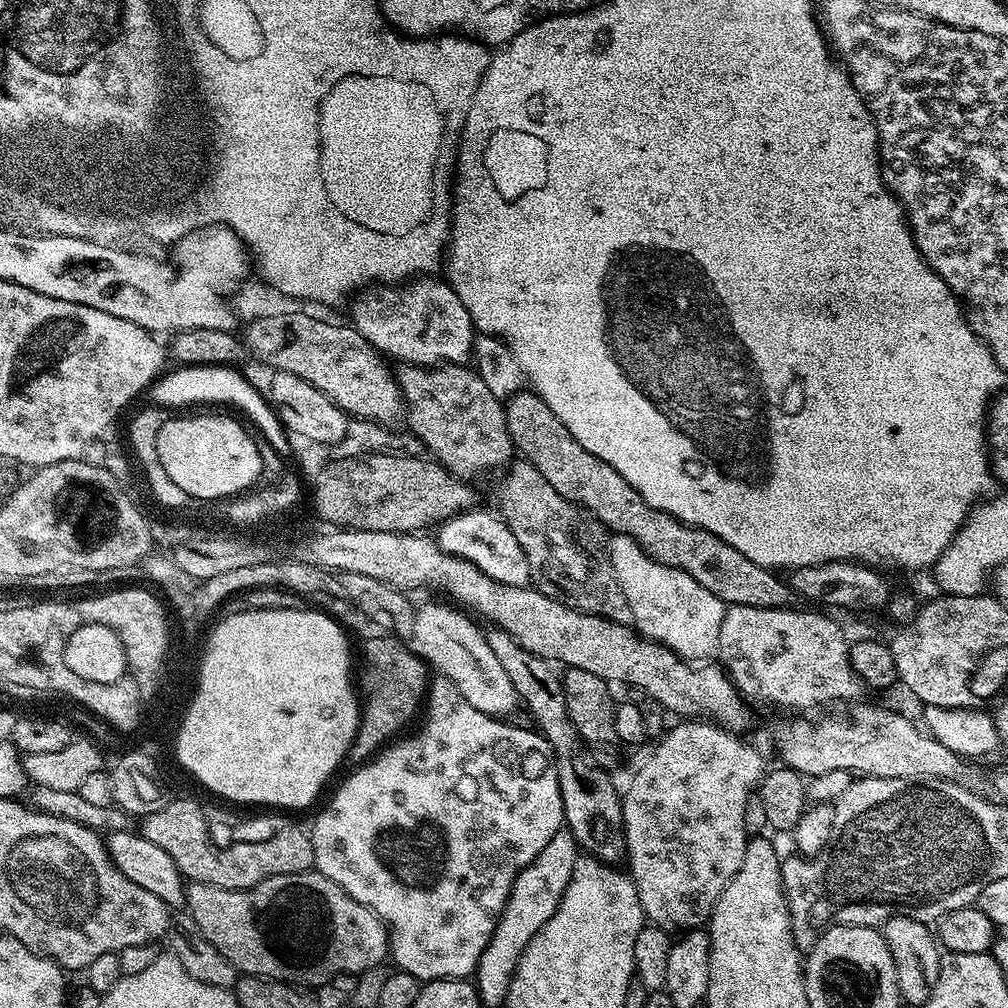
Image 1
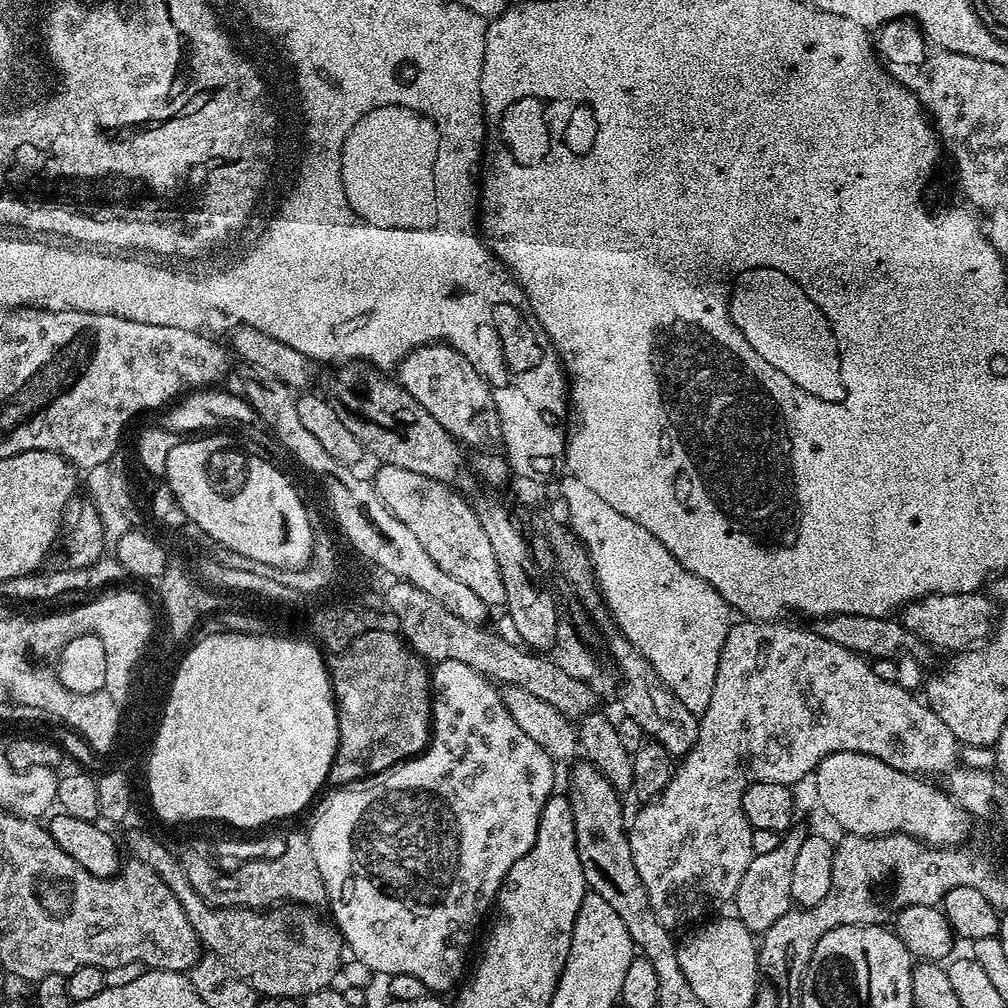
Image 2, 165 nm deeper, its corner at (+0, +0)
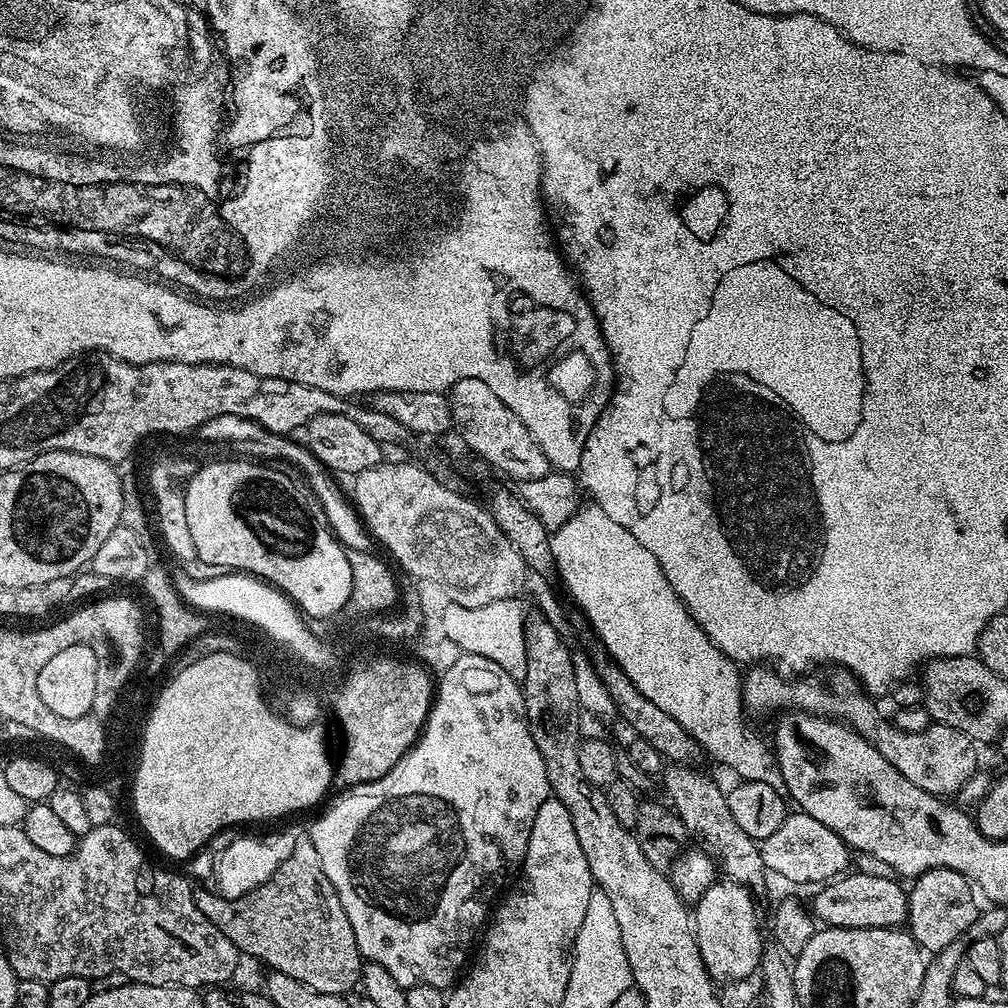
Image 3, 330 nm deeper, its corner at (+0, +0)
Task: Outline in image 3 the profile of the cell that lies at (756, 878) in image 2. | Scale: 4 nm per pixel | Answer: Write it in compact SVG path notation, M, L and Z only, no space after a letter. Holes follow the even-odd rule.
M724 878L712 884L694 906L692 917L696 943L709 976L717 983L737 982L759 969L764 946L752 896L751 889Z

